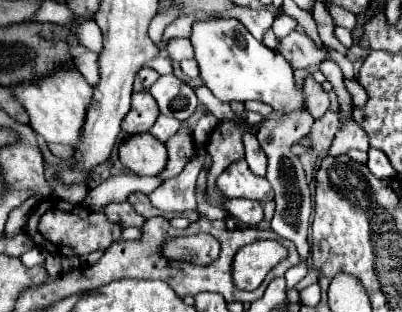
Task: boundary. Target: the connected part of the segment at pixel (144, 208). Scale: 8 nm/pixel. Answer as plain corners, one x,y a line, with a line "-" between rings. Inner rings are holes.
132,193
132,195
128,197
128,201
130,201
130,205
134,207
134,211
136,211
138,215
142,215
144,219
156,217
156,209
150,205
150,199
148,199
144,193

